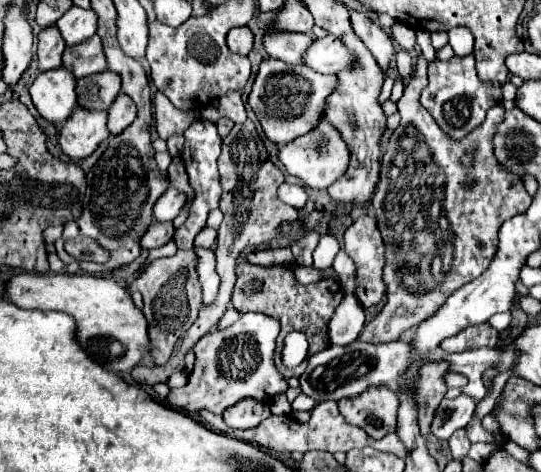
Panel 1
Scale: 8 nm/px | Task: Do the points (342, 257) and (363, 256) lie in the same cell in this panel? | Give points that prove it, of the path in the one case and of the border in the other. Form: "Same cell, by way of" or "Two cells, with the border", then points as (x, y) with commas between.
Two cells, with the border (344, 249), (347, 252), (347, 255), (349, 255), (349, 257), (353, 259), (356, 265), (358, 287), (356, 292), (354, 293)

